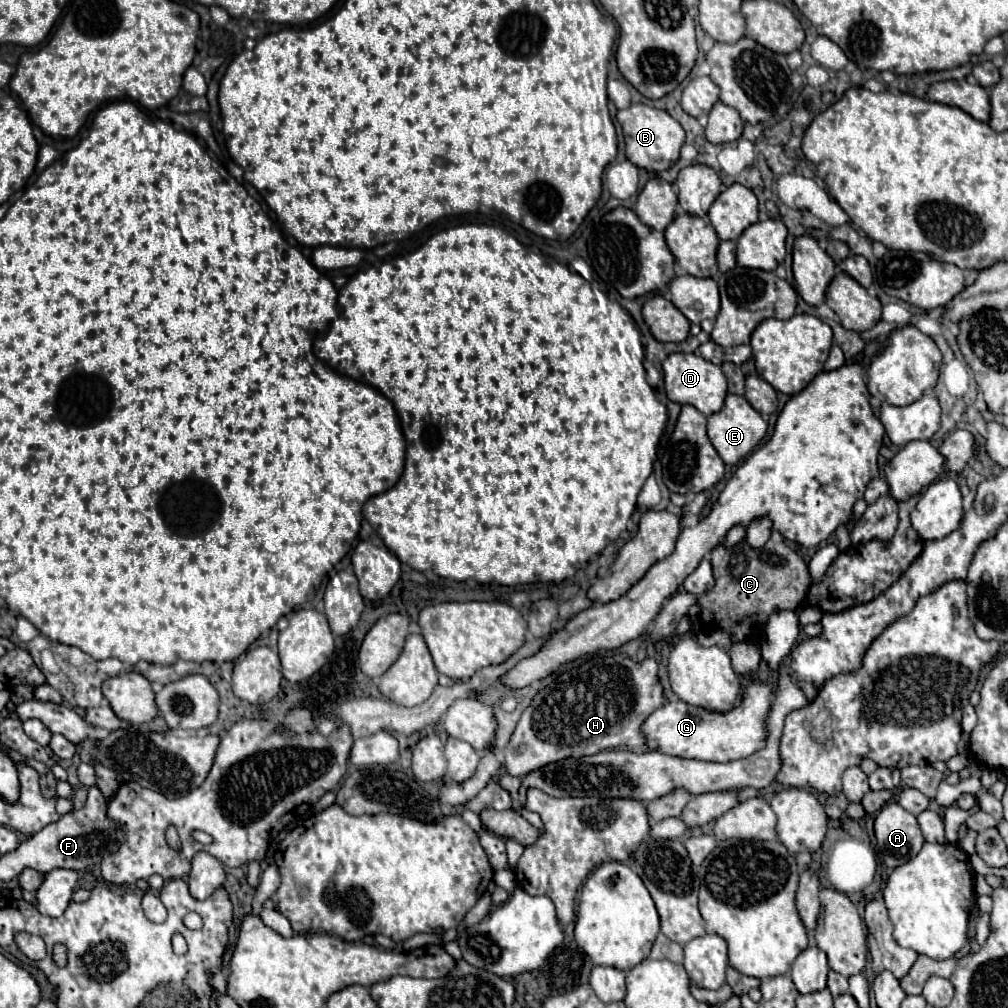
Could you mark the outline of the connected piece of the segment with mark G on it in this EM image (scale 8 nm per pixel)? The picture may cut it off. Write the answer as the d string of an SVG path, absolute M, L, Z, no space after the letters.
M753 681L745 693L739 707L729 713L709 713L707 709L687 705L683 701L665 703L661 709L653 711L641 725L641 733L651 751L659 751L665 755L685 757L685 759L701 759L701 761L735 761L747 757L765 745L765 717L769 713L773 699L771 685L765 681Z

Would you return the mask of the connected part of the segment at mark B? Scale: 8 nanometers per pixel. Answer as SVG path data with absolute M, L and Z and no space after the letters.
M635 103L627 109L621 109L617 113L617 121L621 123L625 133L625 153L631 163L653 173L671 169L677 163L679 151L685 143L685 131L667 111L649 107L645 103Z

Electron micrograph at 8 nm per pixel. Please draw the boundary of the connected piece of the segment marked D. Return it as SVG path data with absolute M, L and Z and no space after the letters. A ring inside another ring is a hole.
M673 353L663 361L663 379L667 397L681 405L697 407L705 417L719 413L723 409L723 401L727 397L727 379L721 367L707 363L695 353Z

